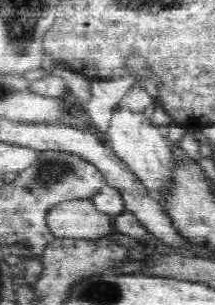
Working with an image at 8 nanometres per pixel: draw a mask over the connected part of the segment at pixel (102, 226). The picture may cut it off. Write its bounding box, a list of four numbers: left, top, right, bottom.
[47,199,114,239]

